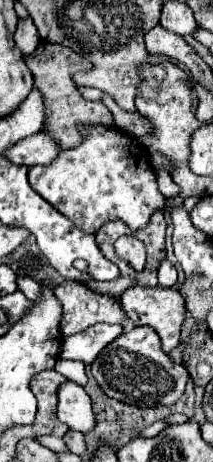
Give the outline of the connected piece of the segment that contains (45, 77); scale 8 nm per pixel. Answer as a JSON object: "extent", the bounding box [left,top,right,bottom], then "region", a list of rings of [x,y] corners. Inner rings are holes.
{"extent":[26,42,116,150],"region":[[[42,42],[32,56],[26,56],[26,64],[34,76],[34,86],[42,92],[44,102],[46,102],[46,124],[44,130],[60,144],[62,150],[74,148],[82,142],[80,126],[104,126],[104,128],[116,128],[116,122],[106,110],[102,102],[88,102],[82,98],[78,92],[78,86],[74,86],[72,74],[76,72],[86,72],[93,65],[87,59],[82,58],[70,48],[58,46],[58,44],[48,44]]]}

